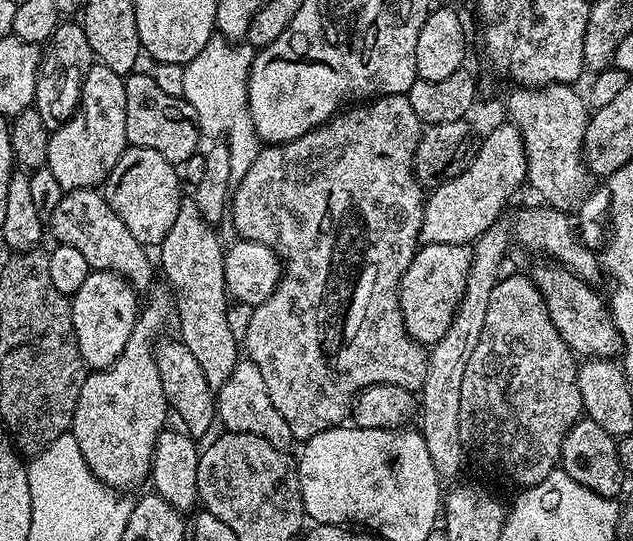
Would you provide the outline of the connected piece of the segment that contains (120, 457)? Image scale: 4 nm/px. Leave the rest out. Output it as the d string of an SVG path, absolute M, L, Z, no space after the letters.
M164 285L153 286L150 294L148 304L139 308L130 341L126 341L118 361L85 374L82 393L78 393L78 405L72 414L70 433L78 441L86 465L90 465L104 486L120 493L151 476L154 445L165 430L168 415L170 419L166 393L162 393L162 381L158 378L154 341L161 338L160 330L171 319L173 322L174 296Z

